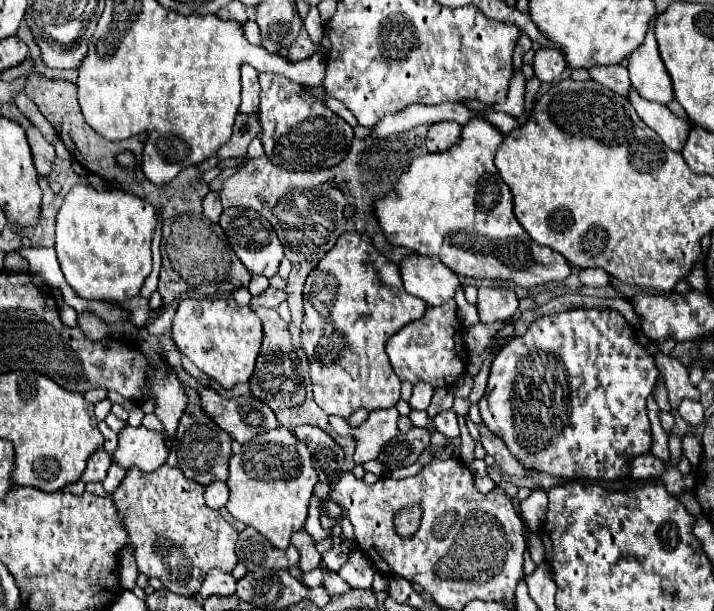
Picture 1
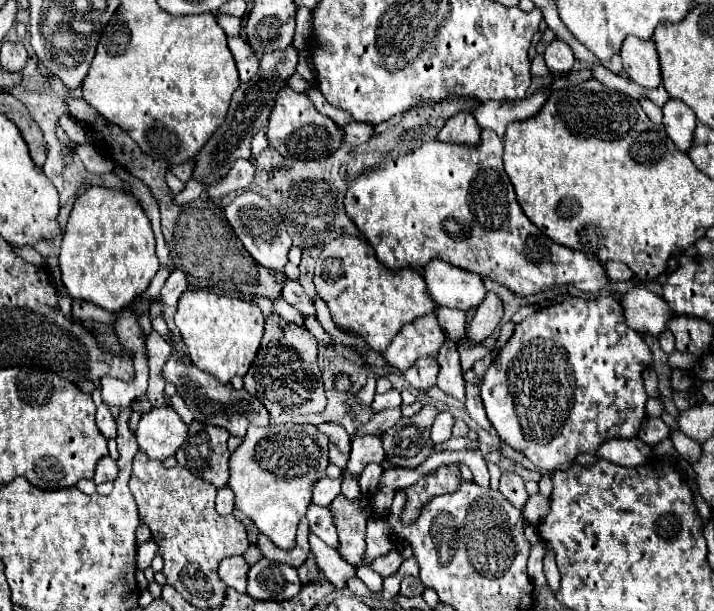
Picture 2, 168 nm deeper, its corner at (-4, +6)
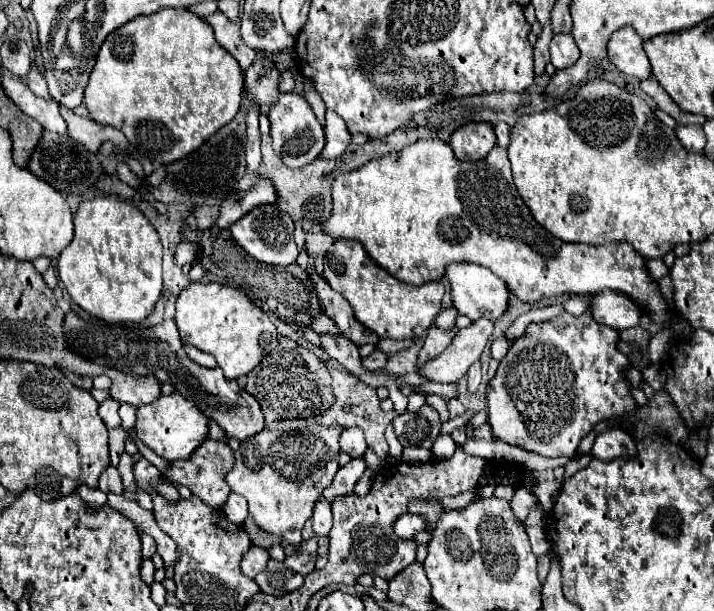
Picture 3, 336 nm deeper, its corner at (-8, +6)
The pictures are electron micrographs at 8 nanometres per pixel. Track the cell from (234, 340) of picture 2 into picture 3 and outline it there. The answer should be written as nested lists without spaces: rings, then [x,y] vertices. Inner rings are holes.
[[[220,283],[188,285],[176,301],[176,325],[180,339],[210,353],[228,379],[238,379],[240,375],[250,373],[262,357],[278,345],[278,331],[270,317],[244,293]]]

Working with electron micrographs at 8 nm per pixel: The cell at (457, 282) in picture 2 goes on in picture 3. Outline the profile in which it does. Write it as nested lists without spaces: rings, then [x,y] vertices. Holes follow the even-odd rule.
[[[452,263],[446,265],[446,273],[444,277],[450,281],[452,287],[452,305],[458,313],[470,317],[472,321],[486,317],[496,321],[508,307],[508,287],[504,285],[502,279],[498,279],[494,273],[490,273],[490,269],[480,267],[480,265],[470,265],[470,263]]]

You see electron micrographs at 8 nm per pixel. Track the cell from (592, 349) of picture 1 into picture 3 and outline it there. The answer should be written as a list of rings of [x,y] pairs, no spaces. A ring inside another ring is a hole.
[[[586,309],[582,315],[574,317],[566,311],[562,311],[560,315],[556,315],[554,319],[550,321],[542,321],[542,323],[530,323],[528,329],[526,329],[526,335],[518,341],[524,341],[522,345],[524,347],[510,347],[506,359],[500,361],[498,365],[498,371],[496,375],[492,377],[492,381],[488,383],[488,419],[490,419],[490,425],[492,425],[492,433],[496,439],[504,441],[504,443],[510,443],[510,445],[516,445],[516,447],[522,447],[522,449],[528,449],[528,451],[534,451],[538,455],[544,455],[544,457],[574,457],[576,451],[578,451],[578,445],[580,441],[594,429],[596,423],[604,421],[604,419],[618,419],[618,417],[632,417],[636,411],[638,411],[638,403],[636,399],[632,397],[632,385],[628,381],[628,375],[626,371],[632,369],[632,361],[618,349],[618,343],[622,341],[620,339],[620,333],[616,329],[608,329],[606,325],[600,325],[594,317],[592,317],[592,309]]]

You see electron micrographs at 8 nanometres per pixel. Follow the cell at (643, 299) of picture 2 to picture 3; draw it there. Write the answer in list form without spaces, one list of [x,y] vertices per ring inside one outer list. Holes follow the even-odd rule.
[[[616,291],[596,293],[594,299],[590,301],[590,309],[594,311],[596,321],[612,329],[636,327],[642,317],[642,309],[632,297]]]

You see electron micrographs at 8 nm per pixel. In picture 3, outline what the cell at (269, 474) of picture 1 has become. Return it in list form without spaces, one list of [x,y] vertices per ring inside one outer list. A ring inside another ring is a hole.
[[[288,419],[284,427],[268,425],[260,433],[244,439],[240,449],[234,453],[236,463],[226,475],[230,489],[246,497],[256,525],[266,533],[282,537],[290,545],[300,545],[302,527],[312,515],[314,503],[338,471],[338,439],[340,431],[344,431],[344,427],[298,425],[296,419]]]

